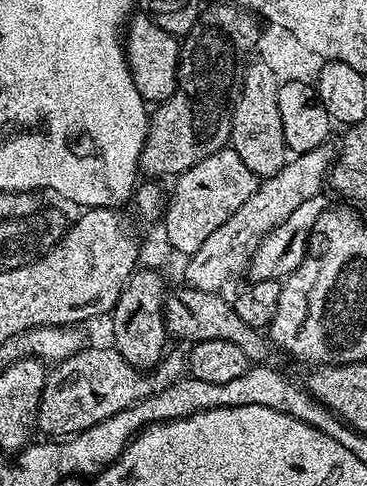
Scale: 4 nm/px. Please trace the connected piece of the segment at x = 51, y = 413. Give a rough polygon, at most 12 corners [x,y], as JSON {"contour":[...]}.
{"contour":[[113,347],[48,372],[38,428],[66,439],[182,380],[182,352],[140,372]]}

